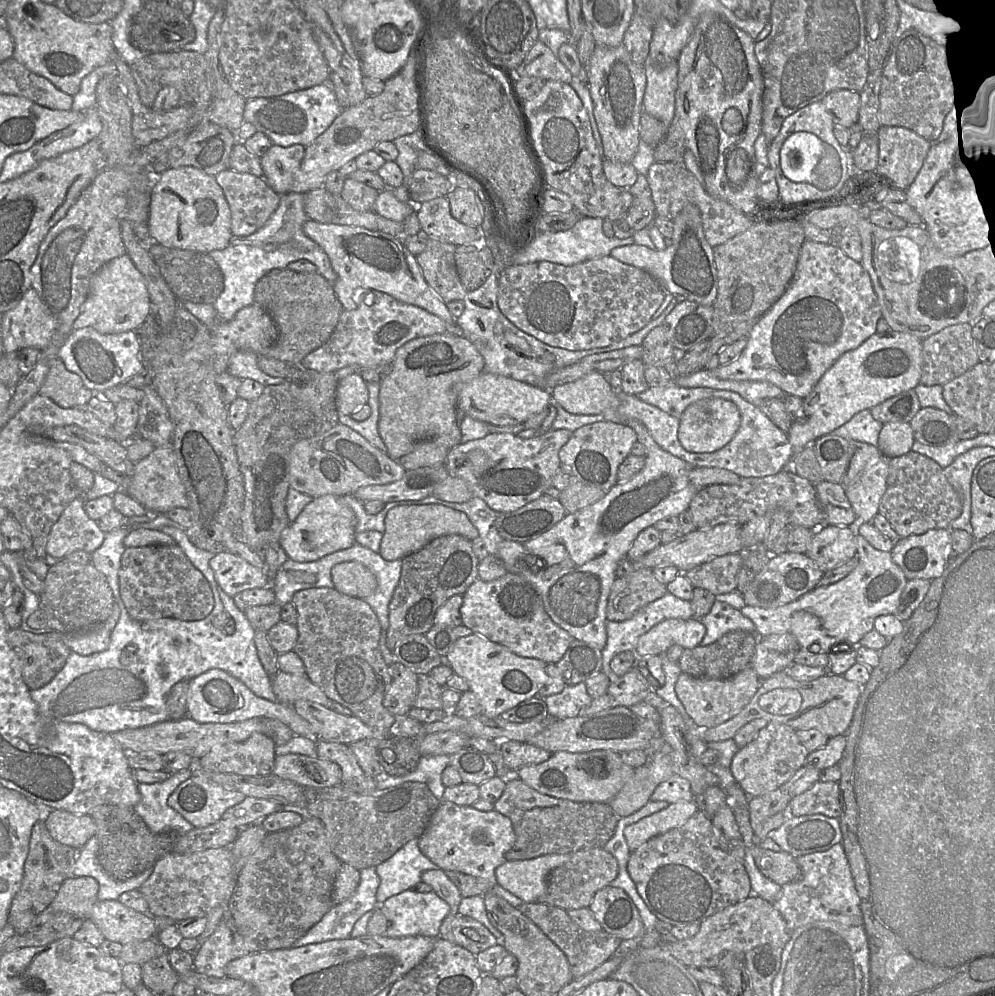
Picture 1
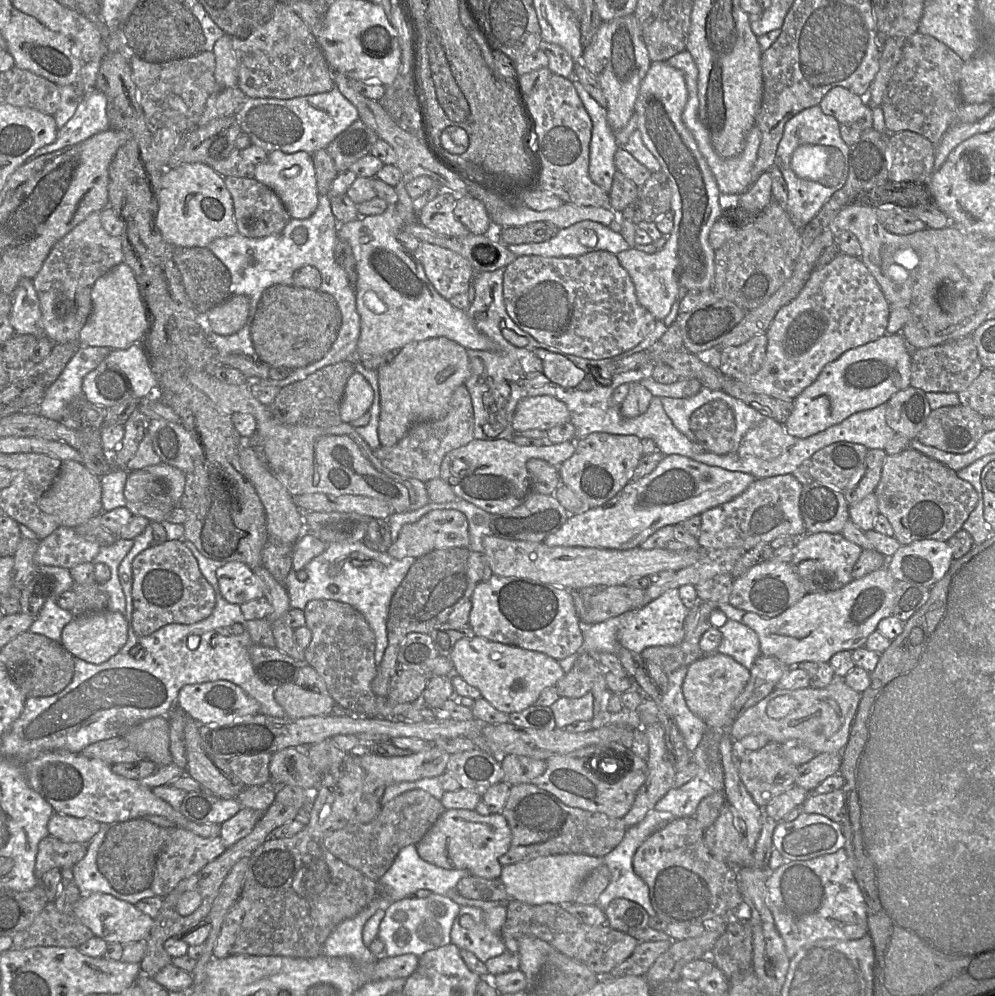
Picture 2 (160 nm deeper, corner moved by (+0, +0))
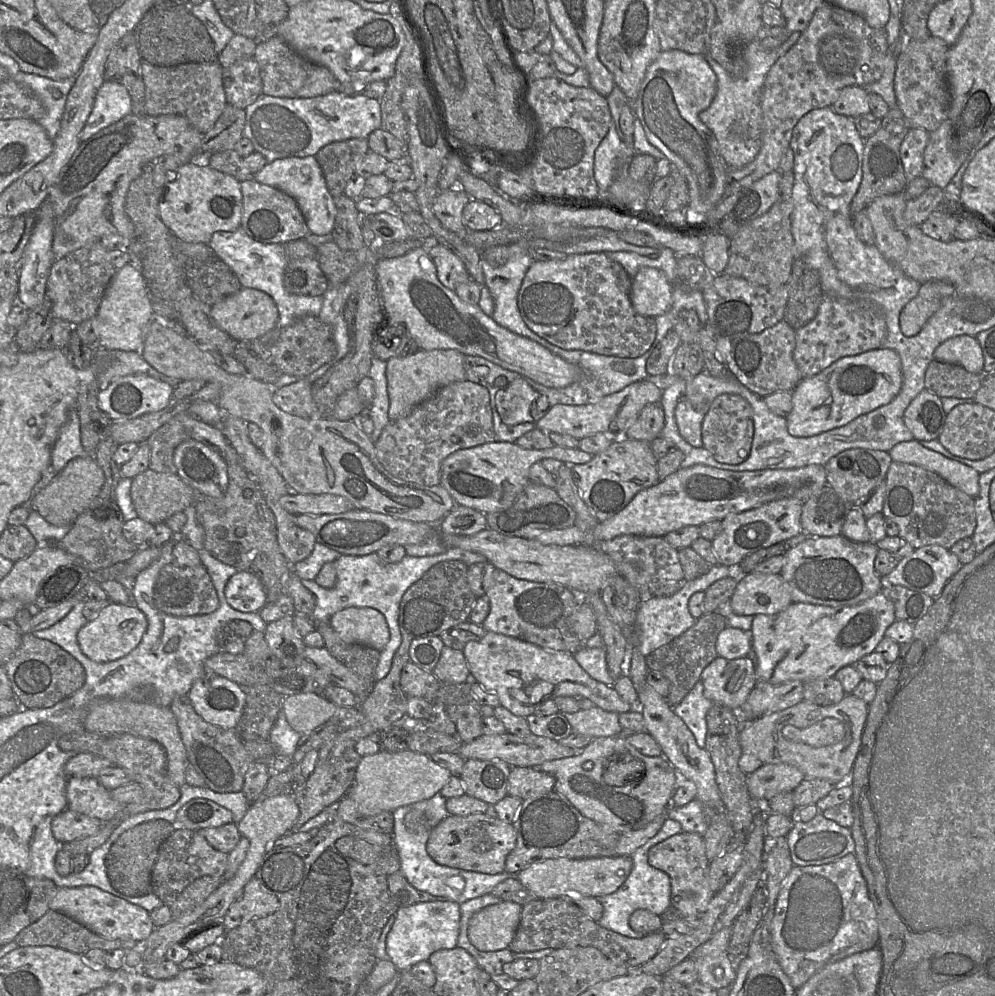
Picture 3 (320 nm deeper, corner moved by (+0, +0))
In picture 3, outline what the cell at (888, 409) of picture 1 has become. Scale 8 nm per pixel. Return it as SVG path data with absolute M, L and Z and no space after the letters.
M925 388L911 401L903 420L914 439L925 441L938 439L946 416L941 397Z

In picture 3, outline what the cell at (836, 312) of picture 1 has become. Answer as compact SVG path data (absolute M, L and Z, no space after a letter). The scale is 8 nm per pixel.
M824 295L815 318L796 329L793 358L802 379L805 379L820 373L840 358L881 348L885 337L885 316L876 306L863 300Z

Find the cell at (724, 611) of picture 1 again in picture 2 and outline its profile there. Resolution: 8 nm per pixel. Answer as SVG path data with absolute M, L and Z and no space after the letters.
M731 619L720 626L719 630L722 641L717 652L732 657L750 670L761 655L758 635L742 622Z

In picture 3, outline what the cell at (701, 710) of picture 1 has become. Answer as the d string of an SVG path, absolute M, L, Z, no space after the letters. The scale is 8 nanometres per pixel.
M717 656L702 671L700 681L707 699L738 711L757 682L756 666L748 656L736 659Z

